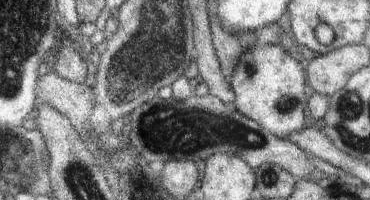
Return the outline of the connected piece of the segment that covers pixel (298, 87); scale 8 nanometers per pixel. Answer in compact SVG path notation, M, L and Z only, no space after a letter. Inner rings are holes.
M258 42L246 50L242 50L232 74L228 80L234 90L236 96L235 110L243 113L244 116L258 122L268 132L280 139L286 139L296 132L300 132L304 128L304 108L306 108L306 80L304 80L304 72L300 68L300 64L296 60L292 60L286 52L282 52L280 48L283 46L279 43Z

